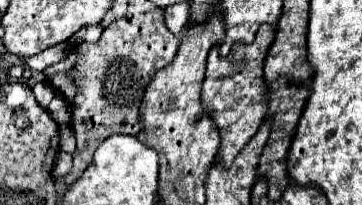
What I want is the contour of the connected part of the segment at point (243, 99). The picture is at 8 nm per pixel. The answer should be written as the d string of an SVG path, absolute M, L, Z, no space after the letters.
M275 25L259 27L259 33L251 45L235 43L229 55L219 55L219 45L209 51L207 73L203 83L203 105L211 111L211 117L219 125L221 147L219 161L223 167L231 167L235 155L249 143L267 115L267 83L263 83L263 59L275 39Z

